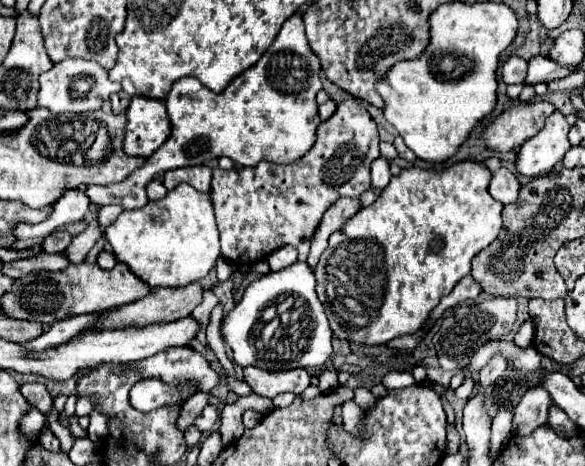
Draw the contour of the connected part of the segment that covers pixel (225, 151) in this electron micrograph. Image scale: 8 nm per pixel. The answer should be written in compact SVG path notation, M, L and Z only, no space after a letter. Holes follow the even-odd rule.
M300 21L290 23L294 25L282 27L258 63L232 79L222 93L206 89L194 77L182 77L174 83L174 89L170 89L164 101L172 133L140 169L126 177L126 181L114 183L114 203L124 209L144 207L148 203L146 185L156 173L168 169L204 165L218 157L230 157L234 163L244 167L254 167L260 161L292 163L314 145L316 127L320 123L316 103L316 93L322 89L320 61L318 57L278 57L280 49L284 53L284 35L288 35L288 45L294 47L290 51L300 51L300 47L304 49L304 33L300 33L302 27L296 25ZM292 29L296 33L292 33Z

